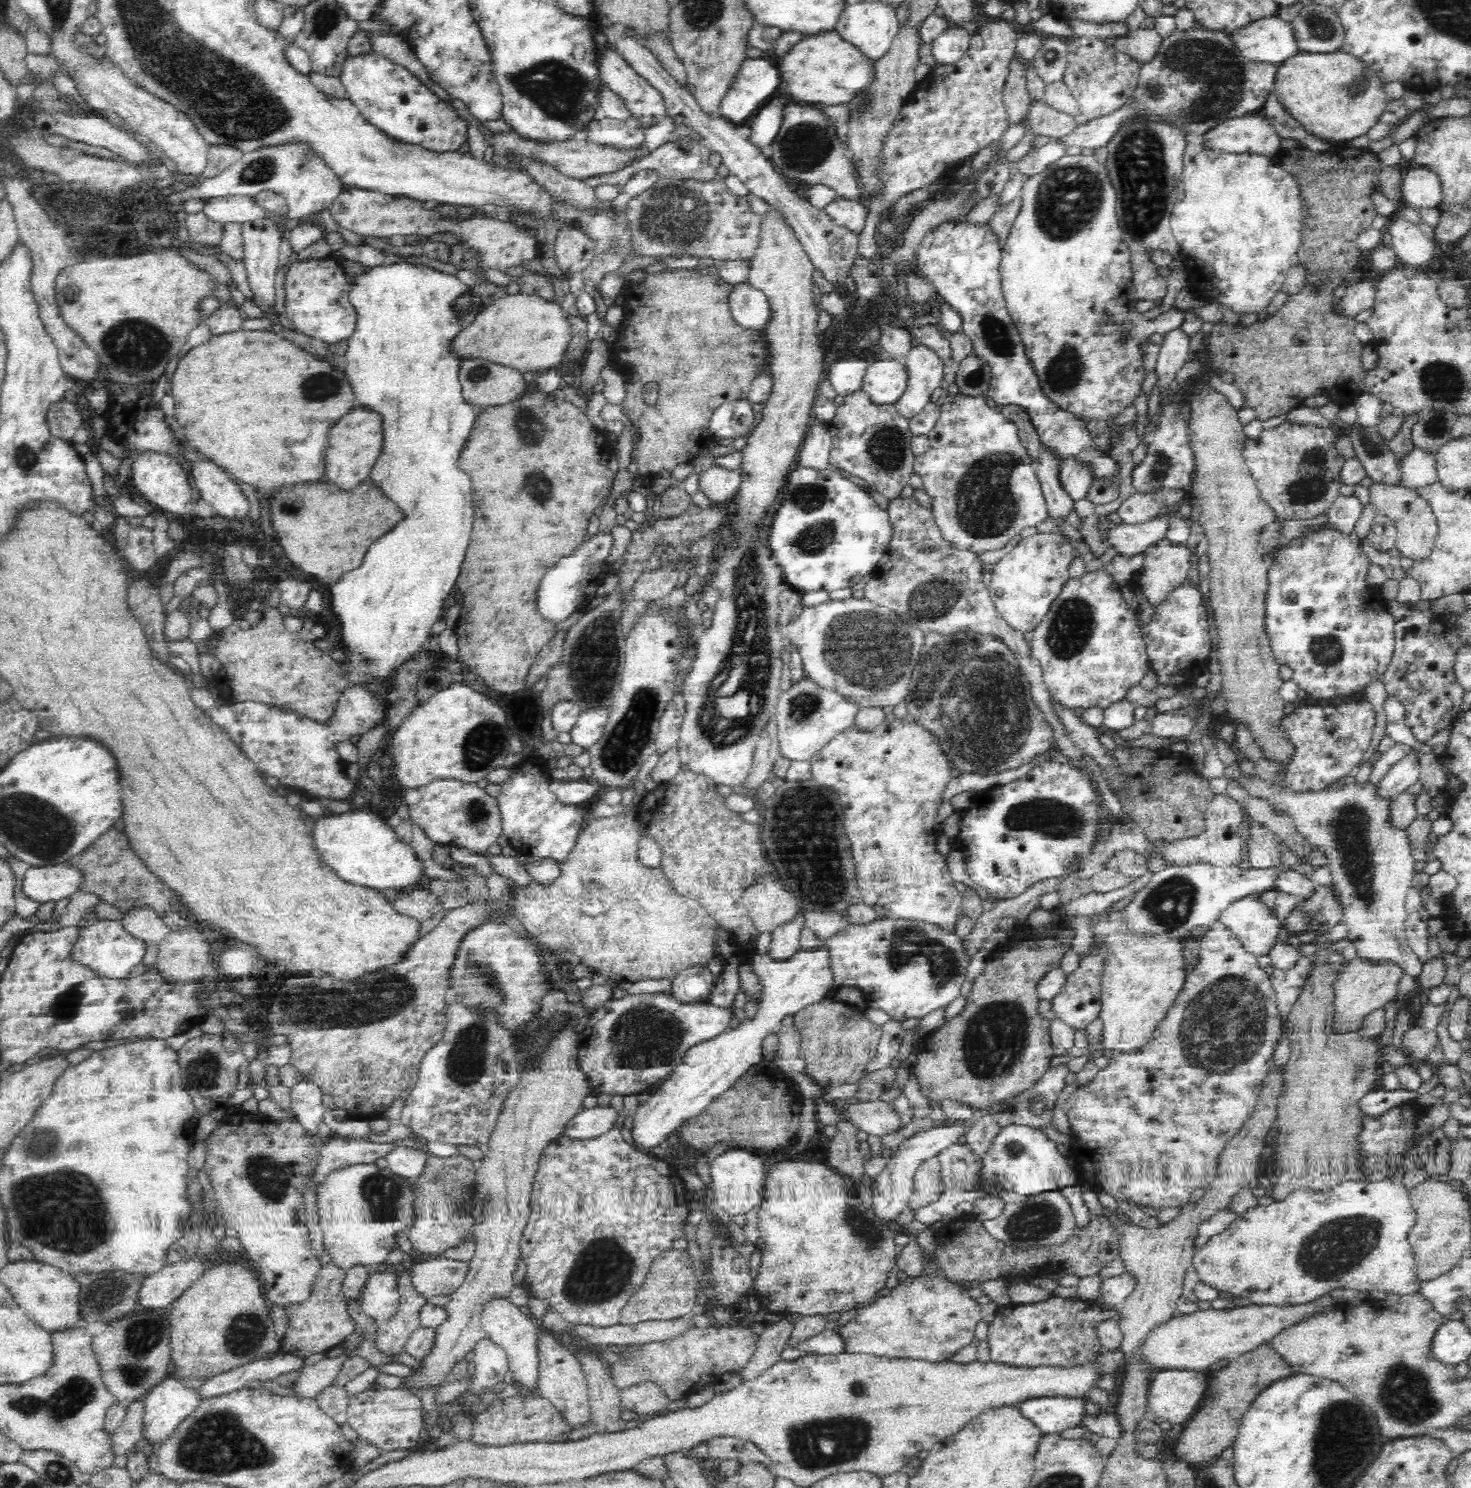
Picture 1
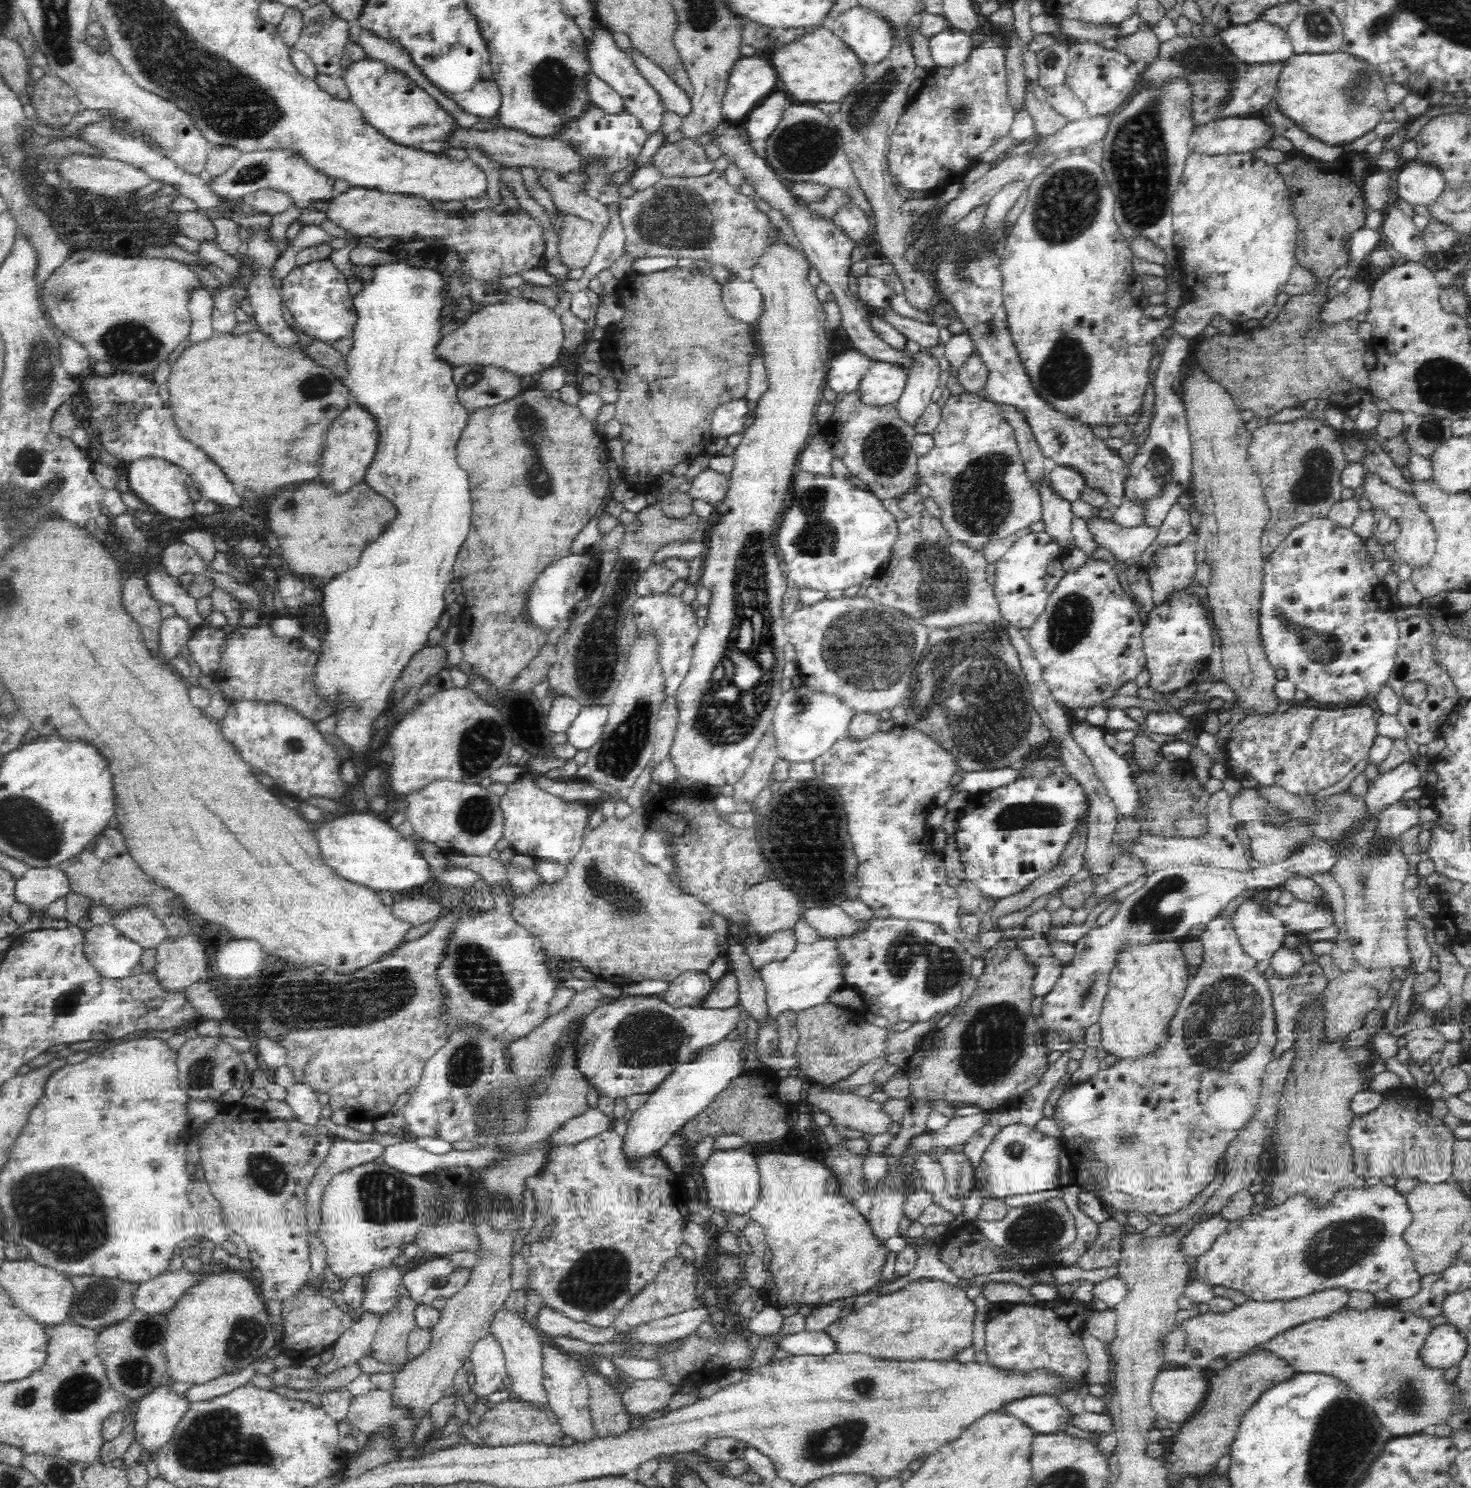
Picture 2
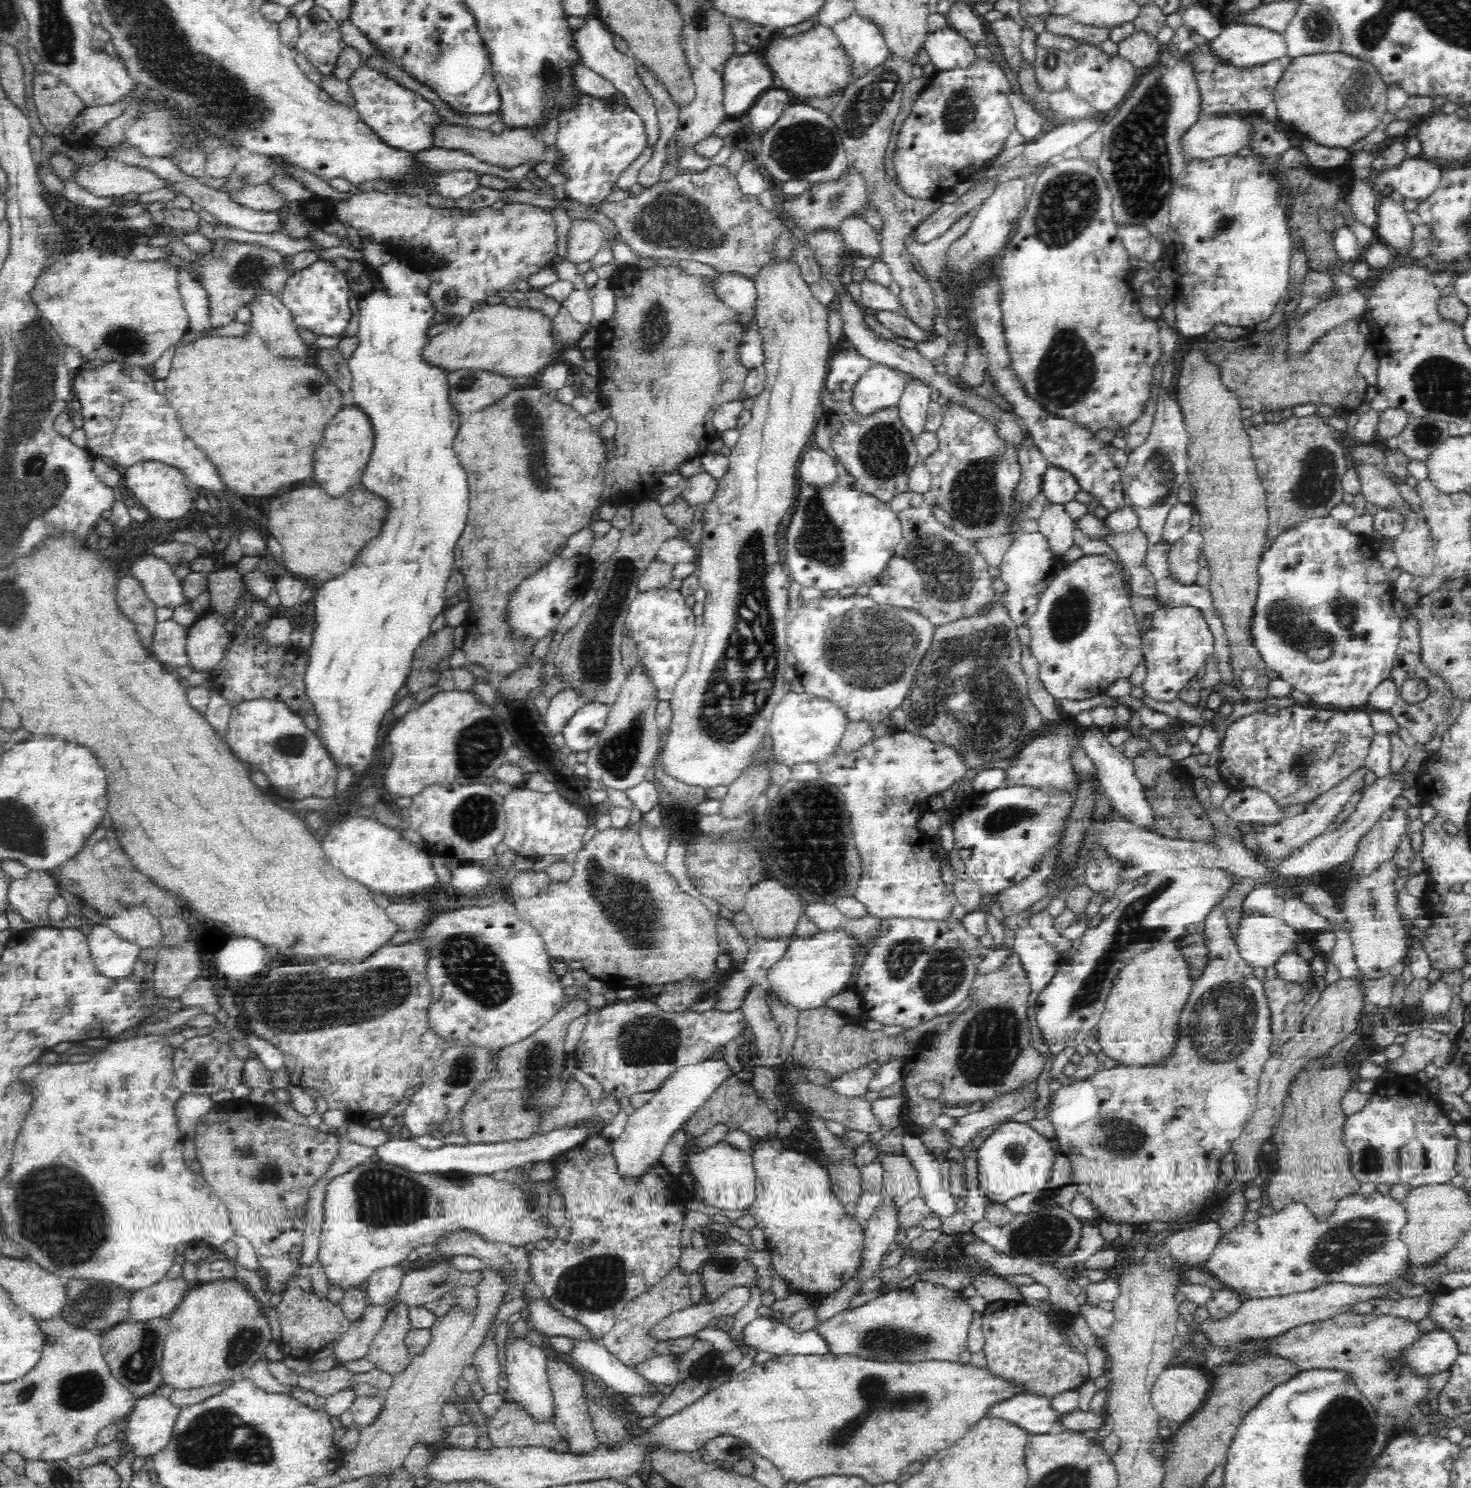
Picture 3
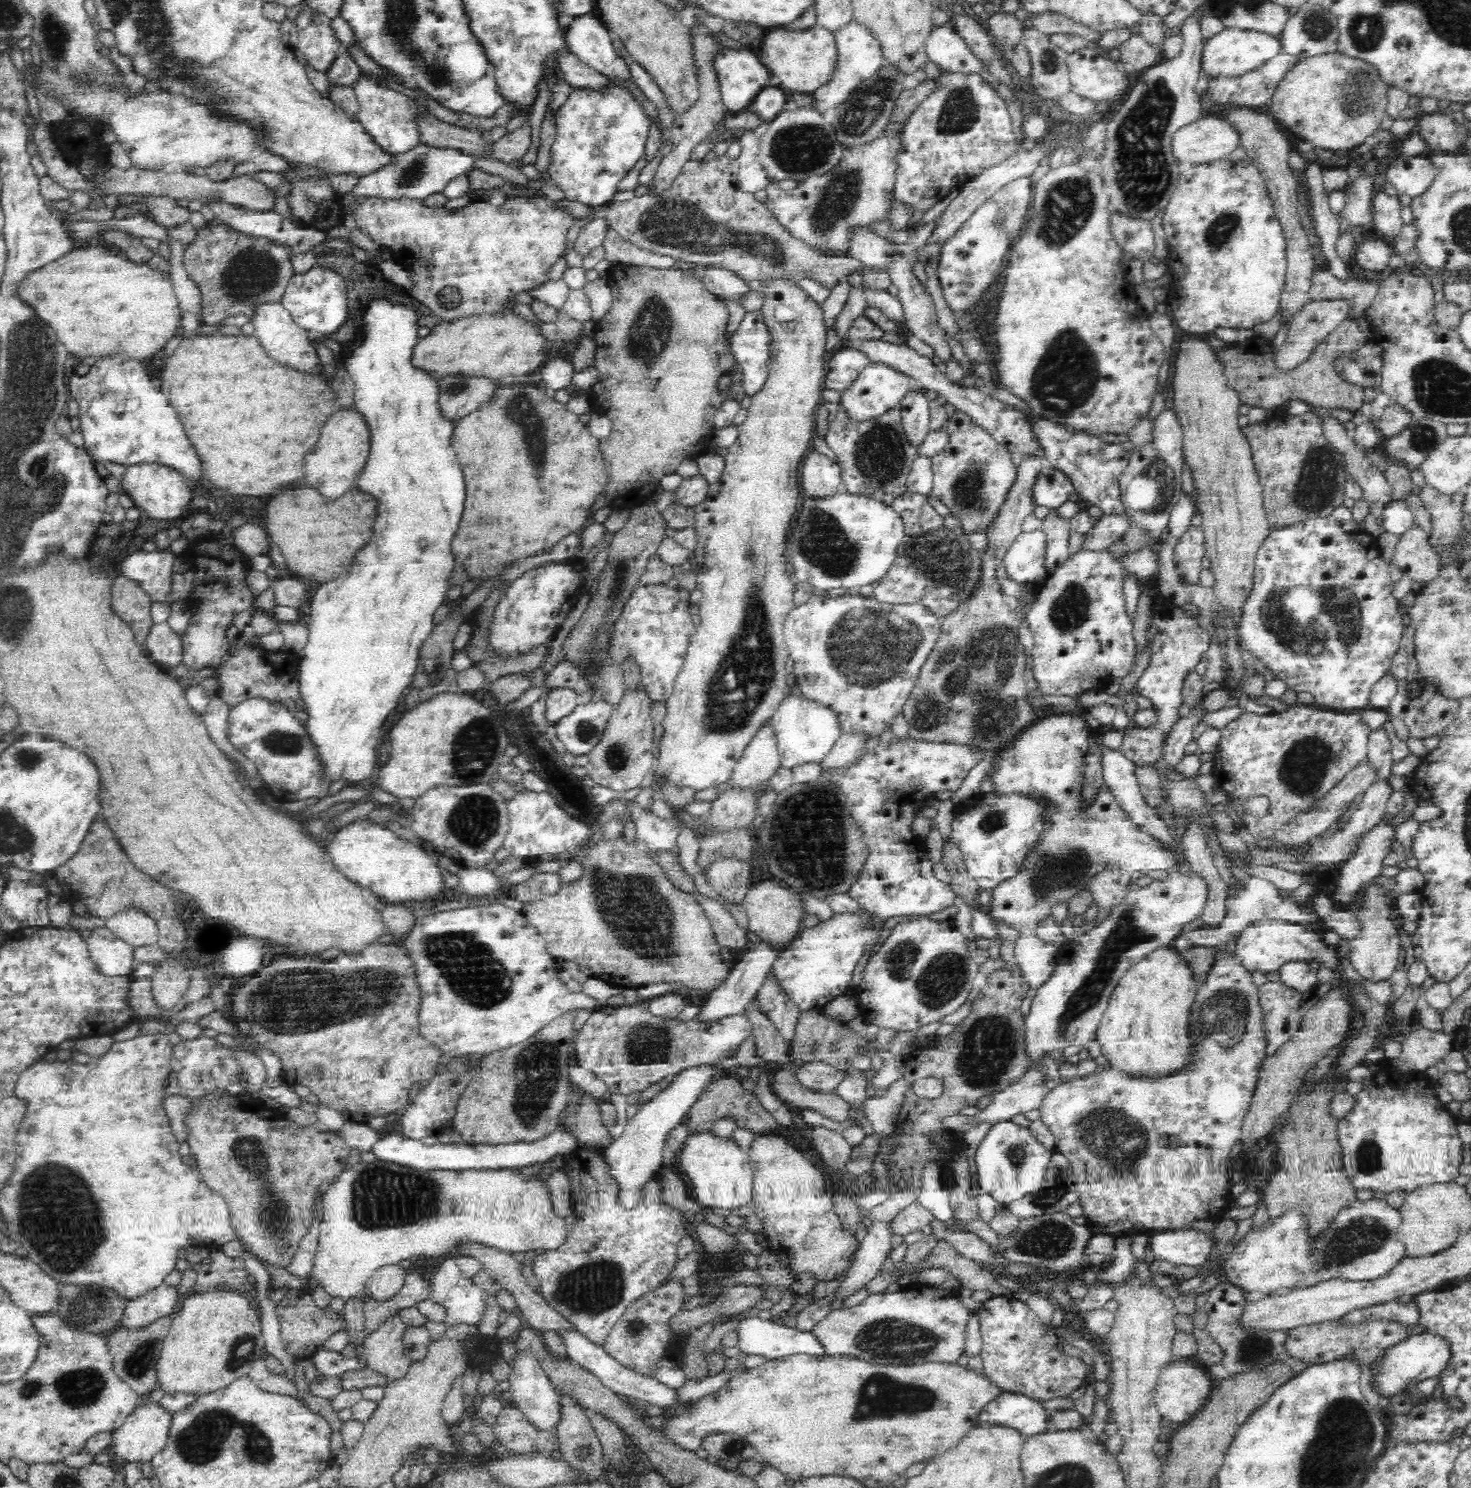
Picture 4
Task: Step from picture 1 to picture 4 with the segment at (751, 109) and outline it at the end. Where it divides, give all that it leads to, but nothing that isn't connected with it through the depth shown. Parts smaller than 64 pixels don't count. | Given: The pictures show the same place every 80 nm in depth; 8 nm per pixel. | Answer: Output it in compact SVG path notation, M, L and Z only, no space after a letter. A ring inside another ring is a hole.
M726 48L718 54L714 65L728 114L748 109L758 94L769 87L771 72L748 50Z

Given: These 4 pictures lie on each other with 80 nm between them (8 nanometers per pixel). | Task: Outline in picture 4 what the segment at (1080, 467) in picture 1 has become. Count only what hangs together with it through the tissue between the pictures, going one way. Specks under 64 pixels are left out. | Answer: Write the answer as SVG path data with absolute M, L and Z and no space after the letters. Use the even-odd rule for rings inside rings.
M1043 459L1042 472L1038 474L1038 480L1034 486L1034 506L1042 505L1057 509L1068 501L1070 494L1074 491L1074 485L1068 475L1055 469Z

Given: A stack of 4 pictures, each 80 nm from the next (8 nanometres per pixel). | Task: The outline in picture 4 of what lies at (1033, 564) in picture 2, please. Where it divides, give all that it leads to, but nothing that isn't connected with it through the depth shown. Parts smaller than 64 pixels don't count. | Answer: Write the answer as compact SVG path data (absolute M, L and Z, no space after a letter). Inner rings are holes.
M1035 530L1034 532L1022 532L1017 537L1016 540L1008 547L1008 550L1004 553L1003 559L1000 564L1004 566L1006 574L1008 574L1008 579L1011 582L1016 582L1016 584L1026 584L1022 586L1022 594L1020 598L1016 600L1008 601L1008 605L1011 607L1012 614L1014 618L1019 622L1025 620L1028 612L1034 604L1034 596L1039 594L1039 591L1043 589L1043 585L1050 576L1050 573L1046 569L1046 539L1045 534L1041 530Z

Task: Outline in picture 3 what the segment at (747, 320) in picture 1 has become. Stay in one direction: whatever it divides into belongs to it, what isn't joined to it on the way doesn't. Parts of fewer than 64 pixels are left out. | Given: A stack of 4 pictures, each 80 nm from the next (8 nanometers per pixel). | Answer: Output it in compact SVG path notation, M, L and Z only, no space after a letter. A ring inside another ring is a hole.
M724 272L713 282L719 300L745 321L755 317L758 294L751 278Z

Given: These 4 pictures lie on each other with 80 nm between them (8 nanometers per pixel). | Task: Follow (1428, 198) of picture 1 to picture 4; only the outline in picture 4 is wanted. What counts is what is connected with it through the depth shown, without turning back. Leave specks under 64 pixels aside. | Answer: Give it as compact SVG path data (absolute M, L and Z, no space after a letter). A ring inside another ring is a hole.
M1428 155L1396 158L1382 178L1386 178L1398 193L1408 194L1414 199L1432 186L1436 167Z

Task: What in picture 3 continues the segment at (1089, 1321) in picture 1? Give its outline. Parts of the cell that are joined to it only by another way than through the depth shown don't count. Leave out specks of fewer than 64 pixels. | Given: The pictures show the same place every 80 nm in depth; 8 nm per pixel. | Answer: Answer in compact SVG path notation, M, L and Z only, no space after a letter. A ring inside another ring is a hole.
M1014 1301L990 1302L982 1314L983 1351L988 1369L998 1377L1023 1386L1026 1393L1049 1399L1062 1392L1078 1389L1088 1381L1087 1356L1072 1346L1066 1332L1070 1326L1068 1323L1073 1323L1078 1315L1068 1315L1054 1309L1052 1313L1040 1312L1024 1302Z

